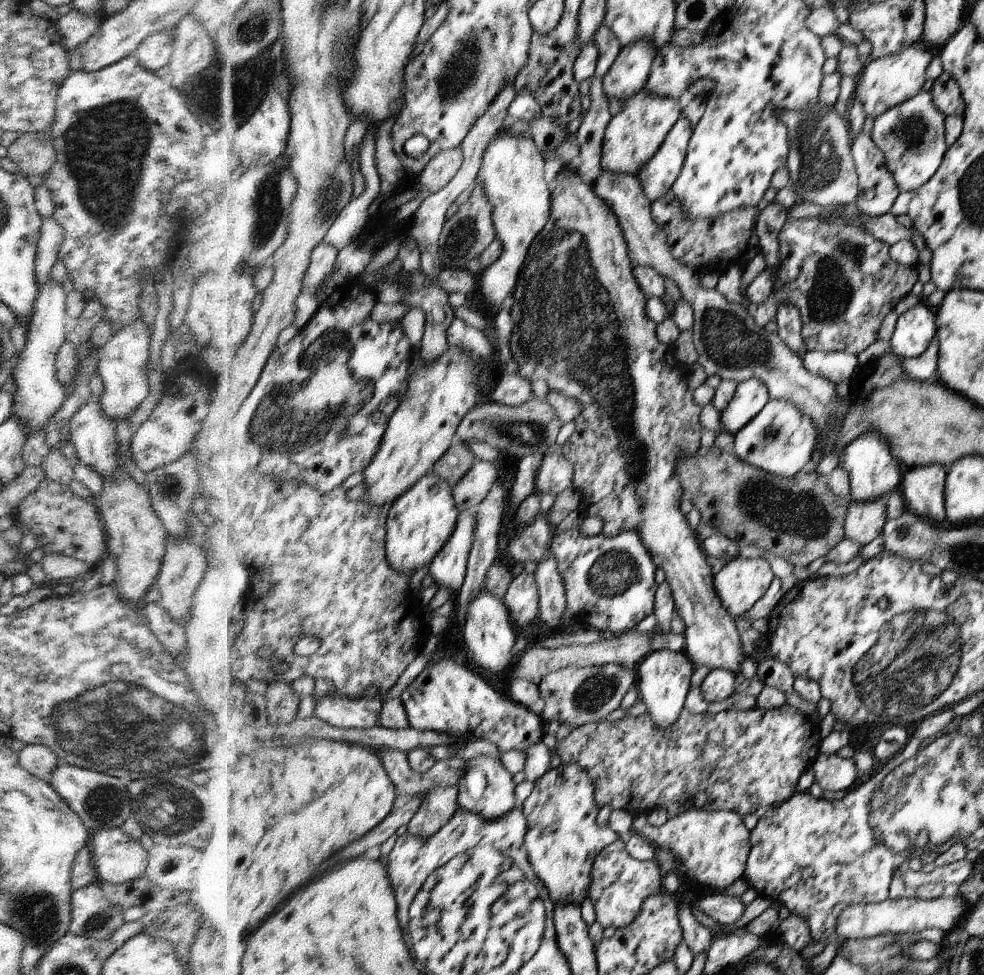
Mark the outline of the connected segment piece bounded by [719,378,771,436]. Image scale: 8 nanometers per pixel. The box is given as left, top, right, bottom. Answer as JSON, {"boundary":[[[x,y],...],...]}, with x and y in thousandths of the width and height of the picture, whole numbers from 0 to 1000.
{"boundary":[[[769,388],[754,391],[731,427],[733,439],[745,447],[768,427],[784,408],[778,395]]]}

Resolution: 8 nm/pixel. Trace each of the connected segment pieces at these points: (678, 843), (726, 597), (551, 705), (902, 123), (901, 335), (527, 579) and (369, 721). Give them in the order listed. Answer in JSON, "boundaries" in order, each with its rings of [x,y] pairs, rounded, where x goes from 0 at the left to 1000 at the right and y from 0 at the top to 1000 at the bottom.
{"boundaries":[[[[702,830],[695,832],[691,836],[689,836],[686,839],[680,839],[677,844],[675,844],[673,847],[661,850],[659,845],[649,845],[648,846],[648,852],[649,854],[657,861],[660,862],[662,865],[664,865],[667,870],[671,871],[680,871],[686,880],[690,883],[690,892],[693,894],[693,898],[701,905],[704,903],[707,905],[707,907],[713,907],[713,909],[722,909],[722,911],[728,911],[728,913],[736,913],[736,911],[740,911],[742,907],[745,905],[748,905],[750,901],[756,901],[756,896],[758,893],[758,888],[760,886],[760,874],[762,874],[762,865],[764,864],[762,862],[762,856],[760,855],[760,849],[756,847],[756,843],[754,843],[754,839],[752,839],[752,836],[748,832],[718,832],[715,830]]],[[[752,570],[738,577],[727,591],[727,603],[736,624],[743,633],[748,634],[776,611],[787,592],[777,572],[759,573]]],[[[625,681],[570,685],[550,695],[547,703],[551,720],[547,731],[553,742],[575,743],[580,748],[605,743],[631,724],[640,704],[646,704],[646,697],[646,686],[635,686]]],[[[935,93],[928,102],[913,108],[899,115],[898,118],[888,122],[886,131],[886,144],[896,148],[896,152],[900,152],[900,156],[904,156],[904,168],[907,170],[907,181],[910,188],[916,196],[928,196],[942,188],[951,178],[956,167],[959,166],[961,154],[961,116],[955,115],[948,106],[944,94]]],[[[936,312],[919,319],[912,327],[903,349],[904,357],[913,366],[931,367],[940,363],[951,347],[949,322]]],[[[530,586],[519,595],[510,615],[523,642],[533,644],[541,640],[541,636],[549,631],[549,608],[545,591]]],[[[339,708],[330,713],[317,712],[322,716],[322,732],[327,738],[346,747],[378,747],[387,745],[385,736],[390,721],[386,716],[374,719],[345,713]]]]}

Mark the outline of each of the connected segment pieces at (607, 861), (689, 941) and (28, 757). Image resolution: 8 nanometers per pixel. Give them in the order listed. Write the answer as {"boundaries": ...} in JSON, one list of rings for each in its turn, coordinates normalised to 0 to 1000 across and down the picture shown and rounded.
{"boundaries":[[[[630,859],[626,861],[618,869],[613,870],[607,877],[603,886],[600,925],[604,929],[606,945],[615,953],[618,950],[631,953],[639,951],[639,948],[648,939],[655,921],[673,913],[674,902],[667,883],[649,883],[642,880],[636,874],[635,866]]],[[[689,926],[689,937],[691,950],[693,951],[694,962],[704,978],[709,978],[722,972],[725,963],[723,954],[713,949],[703,937],[703,927]]],[[[44,763],[25,764],[18,772],[22,788],[30,794],[47,799],[51,798],[52,792],[62,783],[59,774]]]]}

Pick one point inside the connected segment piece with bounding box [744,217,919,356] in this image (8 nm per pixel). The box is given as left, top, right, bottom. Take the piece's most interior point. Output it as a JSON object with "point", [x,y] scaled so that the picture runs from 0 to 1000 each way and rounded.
{"point":[858,289]}

